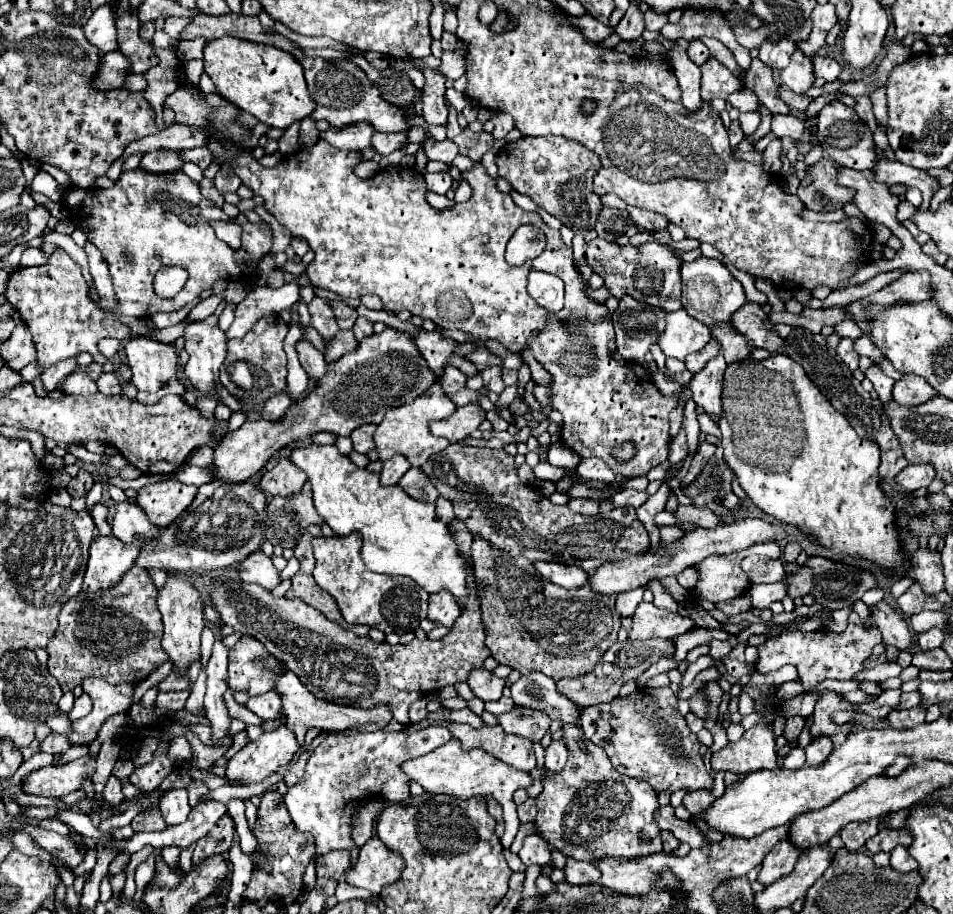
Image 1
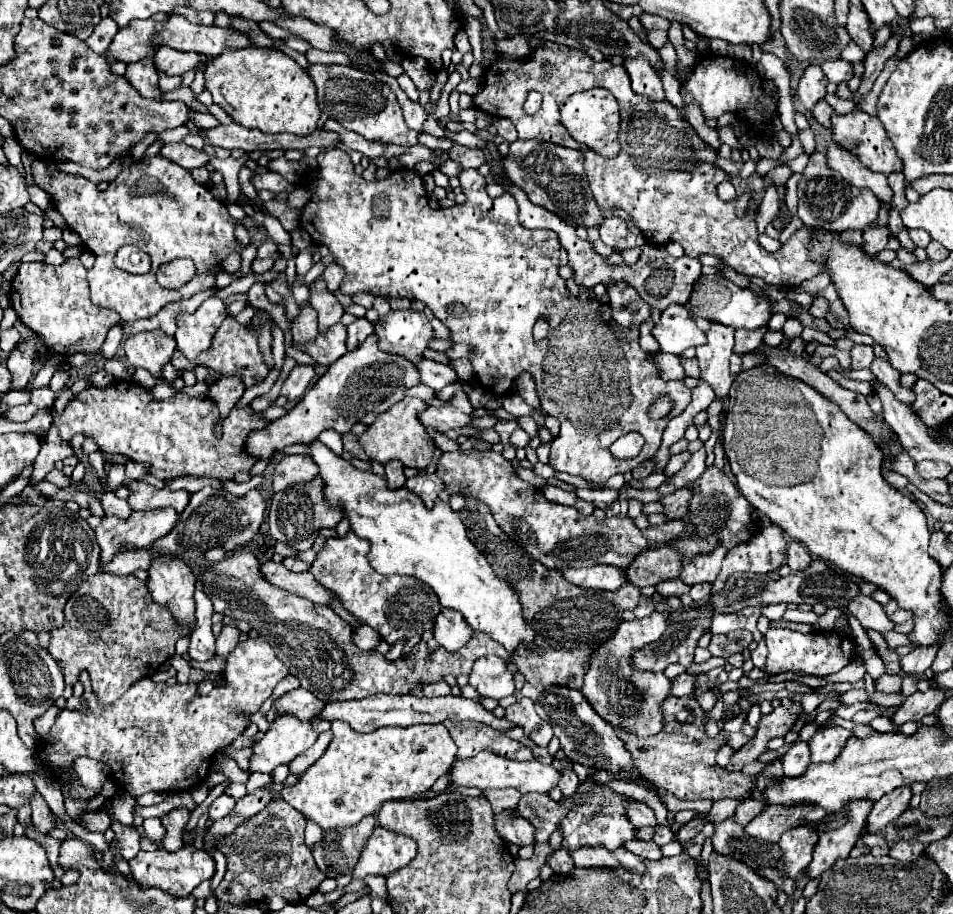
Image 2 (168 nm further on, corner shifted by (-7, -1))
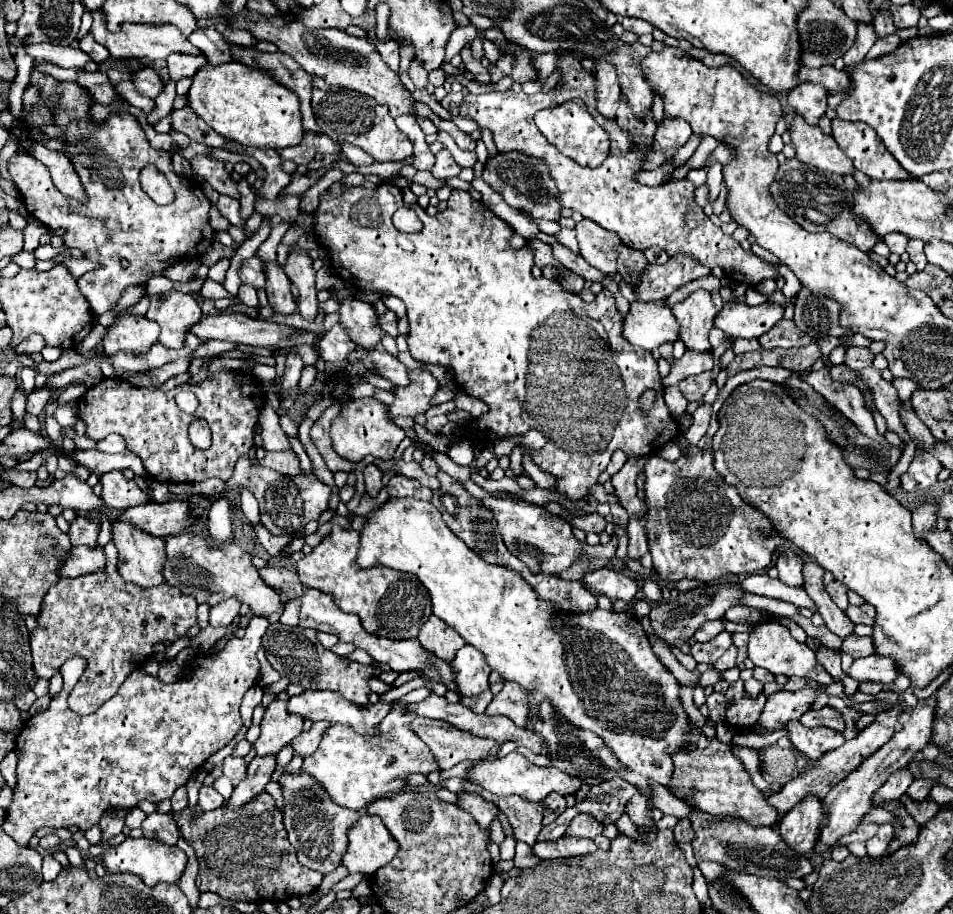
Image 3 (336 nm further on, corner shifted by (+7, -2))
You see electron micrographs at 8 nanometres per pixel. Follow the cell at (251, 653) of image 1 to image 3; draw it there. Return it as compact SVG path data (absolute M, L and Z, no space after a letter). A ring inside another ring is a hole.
M254 617L254 619L250 619L250 623L246 625L246 635L244 635L242 639L234 637L234 639L228 641L228 645L226 645L222 651L218 651L218 653L210 653L210 655L208 655L208 653L206 653L206 655L198 653L198 655L194 655L194 659L192 659L192 663L190 663L190 675L184 677L184 679L178 679L178 681L174 681L174 683L168 683L168 685L162 683L162 681L158 681L158 679L154 679L152 675L148 675L144 667L134 669L134 671L128 675L128 681L124 681L124 683L120 685L118 693L116 693L112 699L108 699L96 713L86 715L86 717L80 717L80 715L76 715L74 711L70 711L70 707L68 707L68 703L66 703L68 693L72 691L72 687L76 685L76 681L82 677L82 673L84 673L84 669L86 669L84 657L70 657L70 659L60 667L60 675L62 675L62 679L64 679L64 685L62 685L62 689L60 689L60 693L58 693L56 697L52 697L52 701L50 701L50 705L48 705L46 711L42 711L42 713L38 713L38 715L34 715L32 719L26 721L24 729L20 731L20 739L16 739L16 753L18 753L16 779L18 779L18 781L16 781L14 797L12 797L12 803L10 803L8 811L6 811L6 819L4 819L2 829L4 829L18 845L26 847L28 841L32 839L32 835L34 835L40 827L58 829L58 827L72 827L72 825L74 825L74 827L86 831L86 829L90 829L92 825L96 825L108 809L134 809L134 807L136 807L140 801L144 801L144 799L148 799L148 801L152 801L152 803L160 803L160 801L164 801L164 799L172 799L174 791L176 791L178 787L186 785L186 781L190 779L190 775L192 775L198 767L202 767L204 761L206 761L210 755L214 755L214 753L220 751L224 745L228 745L228 743L236 737L238 729L242 727L240 703L242 703L244 693L246 693L252 685L258 683L260 661L258 661L258 657L256 657L256 651L258 651L260 643L262 643L262 635L266 633L268 625L270 625L270 623L268 623L264 617Z

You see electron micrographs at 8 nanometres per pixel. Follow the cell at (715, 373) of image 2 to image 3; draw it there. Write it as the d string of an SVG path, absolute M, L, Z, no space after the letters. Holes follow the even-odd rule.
M696 289L684 301L672 307L672 313L680 325L680 339L688 351L706 351L710 349L708 331L716 317L712 297L704 289Z

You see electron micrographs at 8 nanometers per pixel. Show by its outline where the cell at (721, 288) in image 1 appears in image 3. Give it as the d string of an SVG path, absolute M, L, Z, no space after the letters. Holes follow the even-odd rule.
M726 303L716 315L714 325L730 337L758 339L770 331L784 317L784 307L776 303L762 303L758 307L748 307L746 303Z

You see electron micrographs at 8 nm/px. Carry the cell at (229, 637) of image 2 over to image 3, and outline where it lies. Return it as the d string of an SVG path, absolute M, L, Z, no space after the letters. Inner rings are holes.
M236 597L220 601L218 605L210 609L210 625L228 627L234 621L234 617L238 615L238 611L240 611L240 601L236 601Z

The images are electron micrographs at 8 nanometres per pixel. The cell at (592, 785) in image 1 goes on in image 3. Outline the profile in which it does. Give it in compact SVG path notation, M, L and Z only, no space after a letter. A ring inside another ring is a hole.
M578 815L578 817L574 817L570 827L566 829L566 835L586 837L586 839L594 839L600 833L602 833L602 823L598 823L592 815Z

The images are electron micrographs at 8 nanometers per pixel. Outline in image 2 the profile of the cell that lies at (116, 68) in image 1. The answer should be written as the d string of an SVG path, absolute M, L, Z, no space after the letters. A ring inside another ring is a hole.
M150 56L138 62L130 62L124 76L142 96L162 100L162 92L158 90L158 72L154 74L154 62Z

